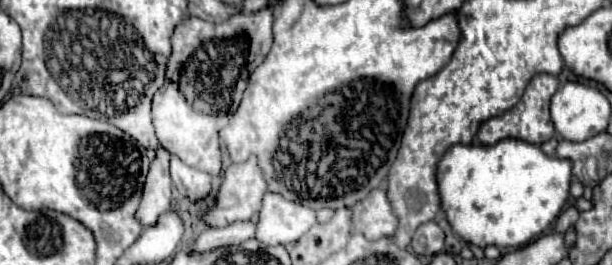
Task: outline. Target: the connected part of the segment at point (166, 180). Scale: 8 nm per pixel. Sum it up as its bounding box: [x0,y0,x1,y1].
[135,148,171,226]

